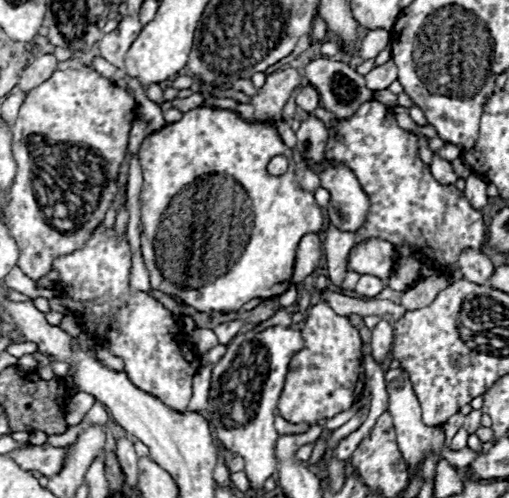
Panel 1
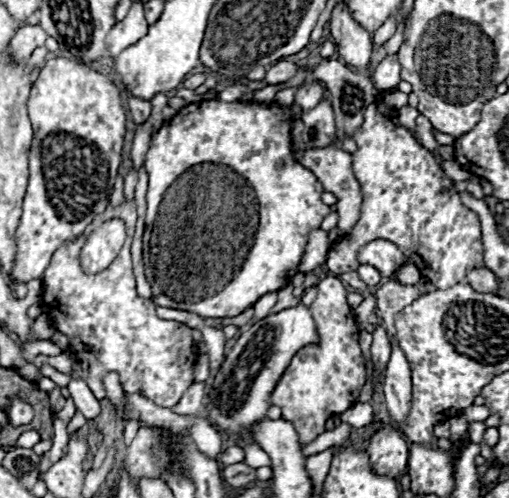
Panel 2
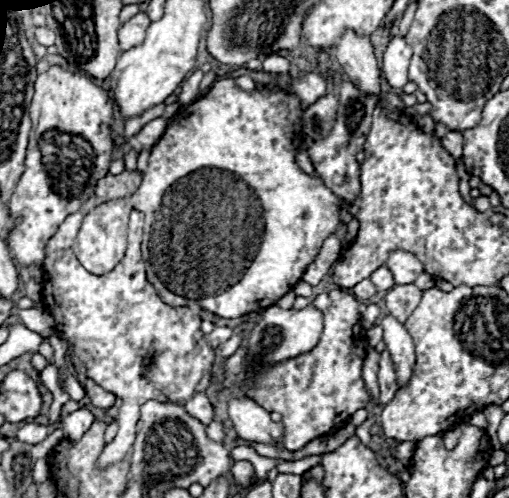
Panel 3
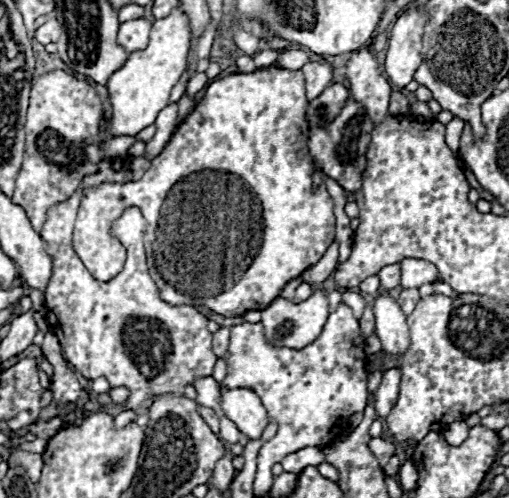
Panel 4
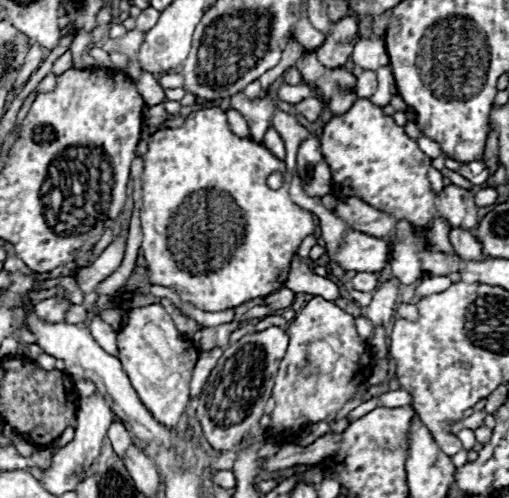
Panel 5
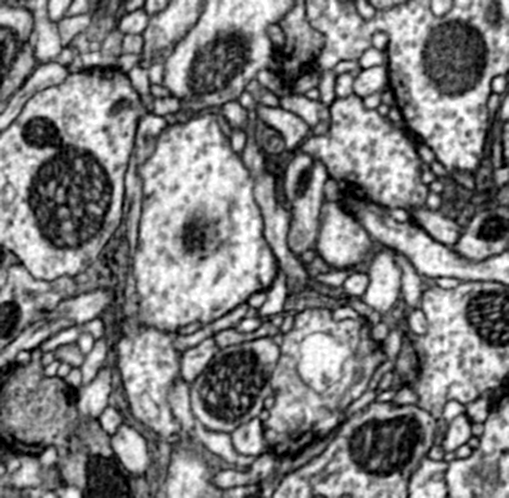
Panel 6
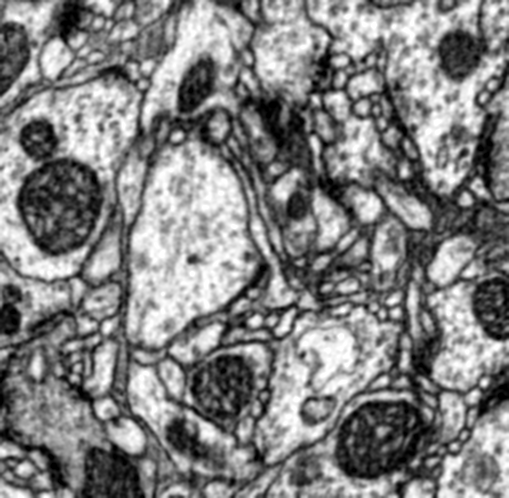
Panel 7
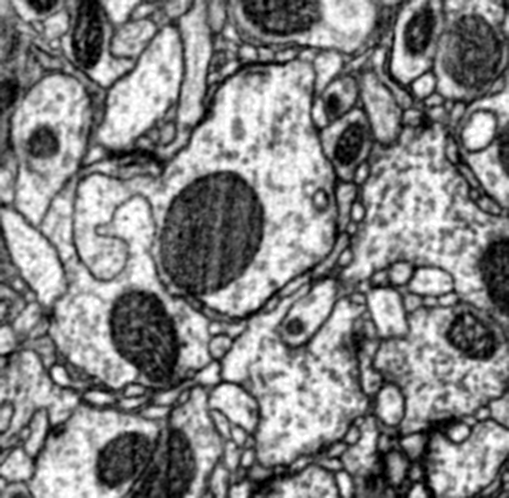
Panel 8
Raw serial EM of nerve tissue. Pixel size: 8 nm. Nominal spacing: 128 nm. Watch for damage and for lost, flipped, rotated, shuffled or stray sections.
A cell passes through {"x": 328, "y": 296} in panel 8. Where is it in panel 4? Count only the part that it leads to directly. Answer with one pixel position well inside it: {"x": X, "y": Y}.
{"x": 290, "y": 325}

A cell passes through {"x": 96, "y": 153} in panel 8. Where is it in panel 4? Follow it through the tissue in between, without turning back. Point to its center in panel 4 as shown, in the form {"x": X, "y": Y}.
{"x": 117, "y": 147}

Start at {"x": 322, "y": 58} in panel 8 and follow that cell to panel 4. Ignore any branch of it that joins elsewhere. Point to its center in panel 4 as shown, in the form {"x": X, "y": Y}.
{"x": 318, "y": 75}

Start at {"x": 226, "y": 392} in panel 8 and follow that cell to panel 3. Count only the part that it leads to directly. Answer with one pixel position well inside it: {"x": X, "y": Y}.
{"x": 254, "y": 423}

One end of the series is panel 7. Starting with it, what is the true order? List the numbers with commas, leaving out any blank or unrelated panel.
7, 6, 5, 1, 2, 3, 4, 8

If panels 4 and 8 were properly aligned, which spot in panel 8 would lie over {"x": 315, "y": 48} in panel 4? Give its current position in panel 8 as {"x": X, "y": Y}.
{"x": 320, "y": 48}

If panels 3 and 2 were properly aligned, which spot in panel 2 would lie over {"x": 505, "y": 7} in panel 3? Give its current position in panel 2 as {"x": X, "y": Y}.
{"x": 498, "y": 16}

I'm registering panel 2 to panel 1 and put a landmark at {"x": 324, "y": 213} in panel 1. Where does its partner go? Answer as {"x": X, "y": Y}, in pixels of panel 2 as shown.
{"x": 323, "y": 212}

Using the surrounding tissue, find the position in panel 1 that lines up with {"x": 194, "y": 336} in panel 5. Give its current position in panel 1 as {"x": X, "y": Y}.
{"x": 185, "y": 337}

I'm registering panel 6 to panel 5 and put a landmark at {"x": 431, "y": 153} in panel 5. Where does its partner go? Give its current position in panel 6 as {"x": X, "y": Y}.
{"x": 428, "y": 153}

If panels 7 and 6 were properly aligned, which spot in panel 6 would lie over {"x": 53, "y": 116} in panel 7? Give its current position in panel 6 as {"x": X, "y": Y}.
{"x": 55, "y": 113}

